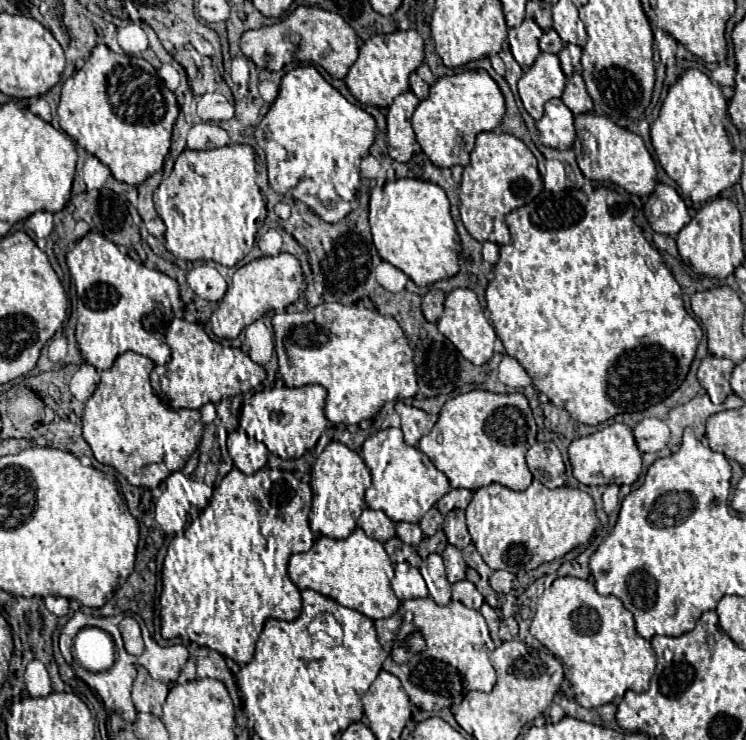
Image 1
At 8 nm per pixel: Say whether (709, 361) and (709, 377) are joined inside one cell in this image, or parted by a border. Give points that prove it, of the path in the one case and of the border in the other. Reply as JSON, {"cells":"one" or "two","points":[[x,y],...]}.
{"cells":"one","points":[[710,369]]}

